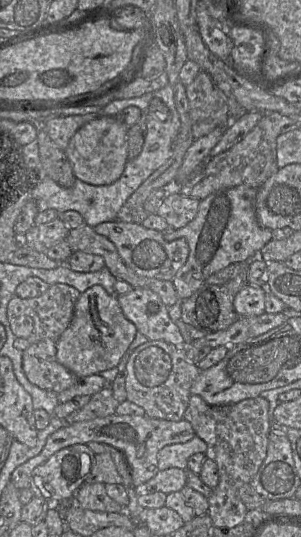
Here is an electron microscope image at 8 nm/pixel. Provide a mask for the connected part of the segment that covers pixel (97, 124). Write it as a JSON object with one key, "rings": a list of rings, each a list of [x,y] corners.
{"rings":[[[99,115],[71,138],[65,153],[76,179],[91,185],[109,185],[122,175],[128,161],[128,127],[115,117]]]}

